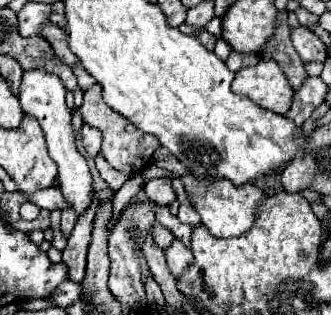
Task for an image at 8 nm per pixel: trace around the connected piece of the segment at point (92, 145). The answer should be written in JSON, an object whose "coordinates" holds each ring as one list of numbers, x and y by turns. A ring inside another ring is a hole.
{"coordinates":[[83,125,81,129,81,141,89,153,89,157,95,157,101,151,101,131,89,125]]}

